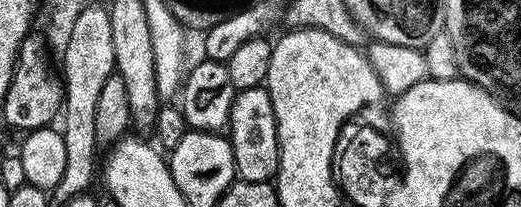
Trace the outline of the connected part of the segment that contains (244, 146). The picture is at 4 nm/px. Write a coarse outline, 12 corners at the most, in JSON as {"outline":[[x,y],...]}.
{"outline":[[267,87],[241,88],[226,129],[245,184],[269,183],[280,138]]}

